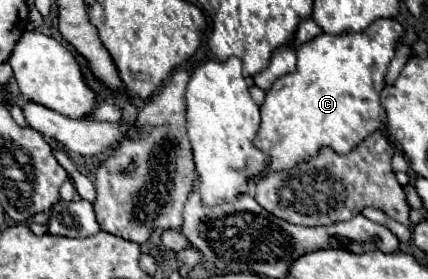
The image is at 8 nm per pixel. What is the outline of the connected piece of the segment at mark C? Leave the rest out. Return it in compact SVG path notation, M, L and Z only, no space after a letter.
M376 19L366 31L344 35L322 33L296 49L296 71L276 79L272 89L266 93L264 105L260 107L262 127L256 137L256 145L270 157L266 173L282 171L284 167L294 167L296 163L316 155L318 149L324 145L332 147L336 153L348 153L352 151L352 147L362 143L370 133L374 133L382 125L380 91L384 89L384 77L394 57L396 43L402 35L404 27L396 19Z

